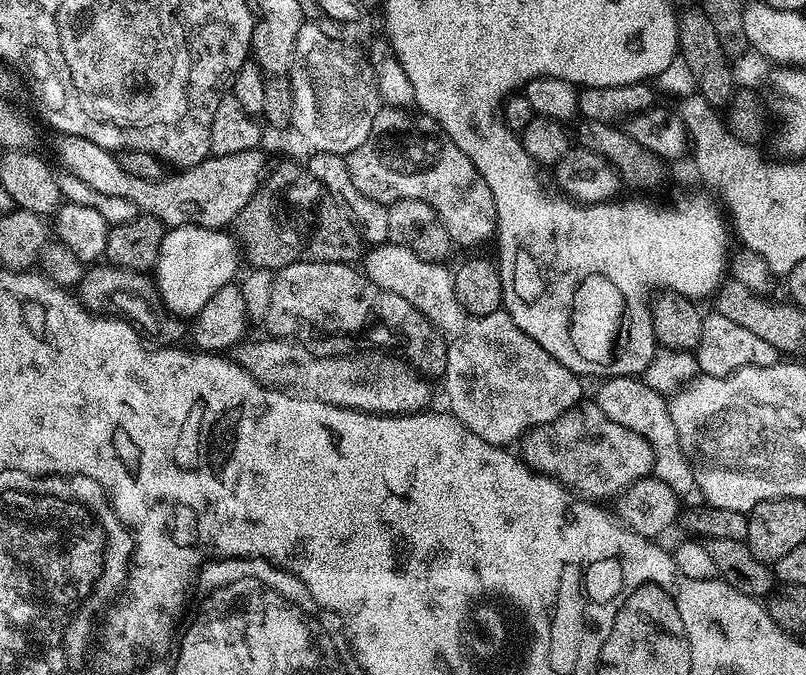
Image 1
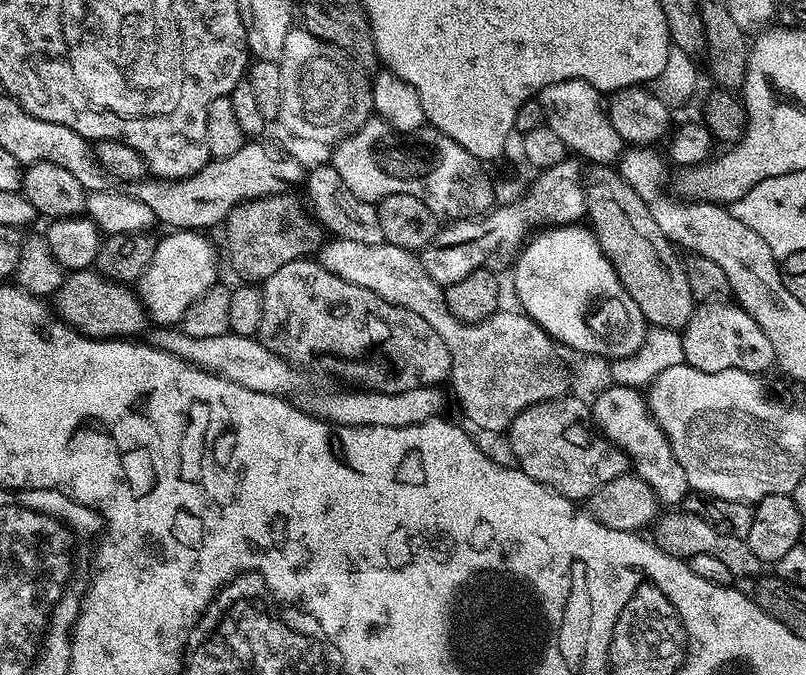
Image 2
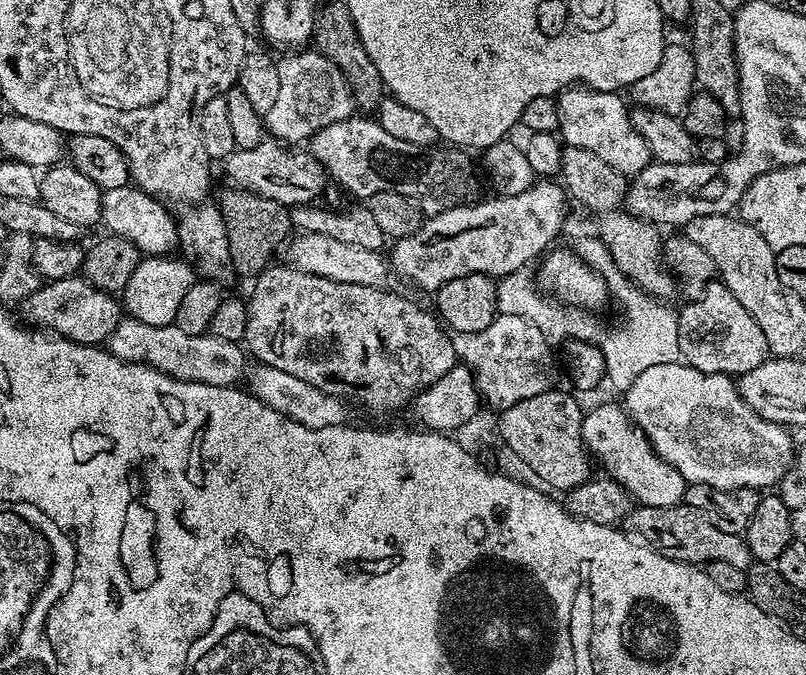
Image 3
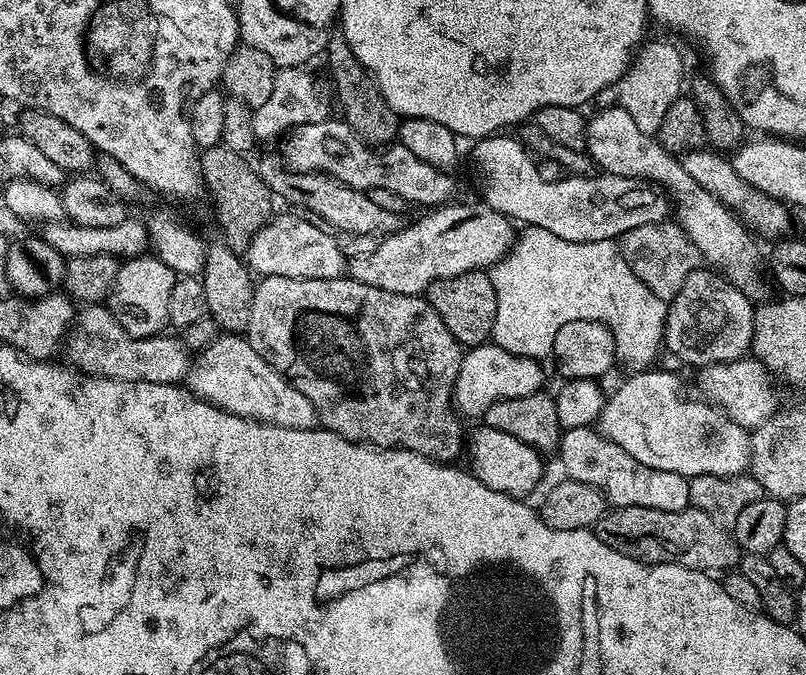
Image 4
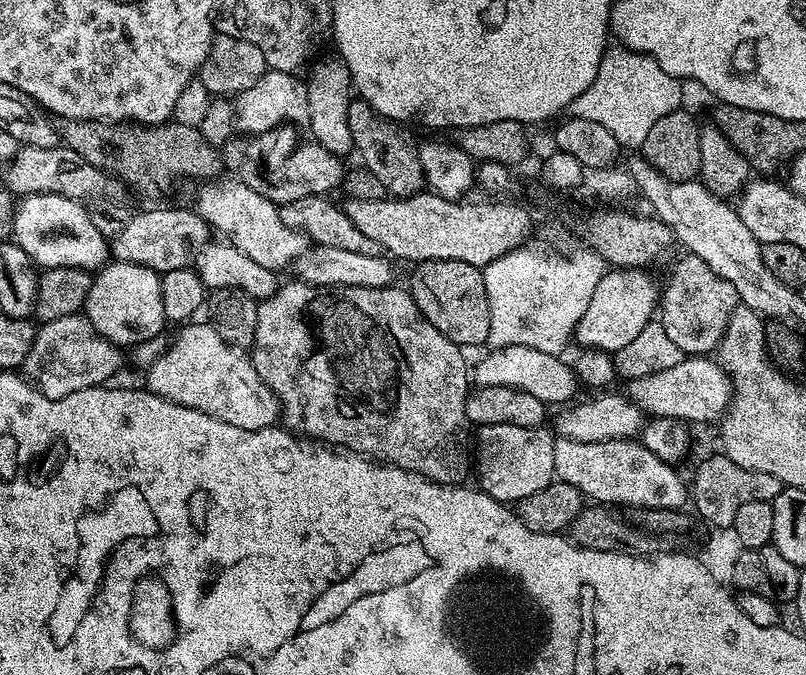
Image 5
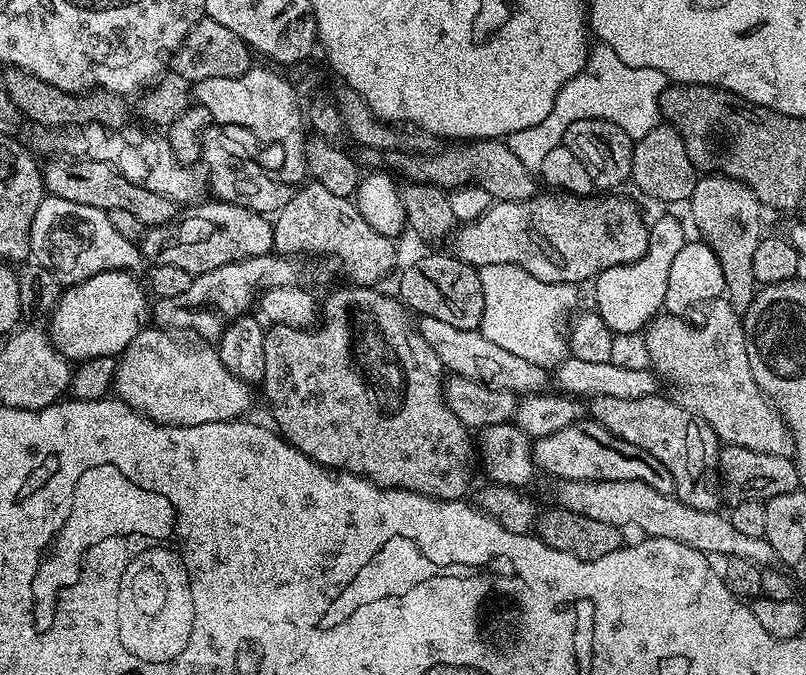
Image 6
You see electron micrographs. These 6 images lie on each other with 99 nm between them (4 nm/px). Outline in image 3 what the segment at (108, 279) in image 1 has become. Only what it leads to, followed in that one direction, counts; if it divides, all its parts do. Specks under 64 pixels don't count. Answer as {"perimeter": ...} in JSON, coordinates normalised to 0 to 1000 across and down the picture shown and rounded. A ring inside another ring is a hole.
{"perimeter":[[[96,406],[76,415],[51,419],[37,441],[22,452],[22,468],[31,481],[91,504],[98,510],[124,513],[150,477],[151,450],[140,434],[122,430],[113,418]]]}

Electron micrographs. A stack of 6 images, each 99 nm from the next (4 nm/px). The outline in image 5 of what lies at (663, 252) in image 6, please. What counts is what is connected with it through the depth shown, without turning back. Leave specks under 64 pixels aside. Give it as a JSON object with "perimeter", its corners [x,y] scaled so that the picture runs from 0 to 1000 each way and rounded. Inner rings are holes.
{"perimeter":[[[758,399],[751,401],[746,418],[737,427],[736,440],[732,441],[732,452],[727,453],[727,462],[718,473],[717,483],[711,492],[715,507],[720,507],[730,519],[743,520],[749,524],[761,524],[783,508],[790,501],[794,492],[810,473],[818,452],[819,427],[813,421],[806,403],[795,399]]]}

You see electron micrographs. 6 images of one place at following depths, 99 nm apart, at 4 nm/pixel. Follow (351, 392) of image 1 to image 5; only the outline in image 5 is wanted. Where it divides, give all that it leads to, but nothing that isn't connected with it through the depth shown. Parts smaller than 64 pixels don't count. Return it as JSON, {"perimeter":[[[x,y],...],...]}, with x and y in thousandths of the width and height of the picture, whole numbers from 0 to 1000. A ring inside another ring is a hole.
{"perimeter":[[[93,462],[82,465],[82,471],[67,471],[46,484],[37,524],[32,524],[30,532],[27,551],[52,584],[57,584],[57,590],[71,593],[97,578],[133,570],[138,564],[134,561],[153,539],[156,539],[155,523],[145,511],[123,498],[108,468]]]}

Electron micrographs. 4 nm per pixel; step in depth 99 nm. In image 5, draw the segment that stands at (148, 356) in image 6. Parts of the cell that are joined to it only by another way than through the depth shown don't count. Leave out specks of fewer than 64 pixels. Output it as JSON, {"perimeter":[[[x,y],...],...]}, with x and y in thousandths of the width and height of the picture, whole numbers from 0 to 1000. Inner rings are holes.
{"perimeter":[[[230,479],[212,505],[206,524],[181,547],[182,579],[221,601],[251,607],[251,613],[285,625],[285,631],[295,631],[295,637],[339,633],[350,616],[347,591],[335,572],[330,572],[330,566],[325,566],[320,548],[315,548],[311,526],[304,517],[279,507],[262,479],[241,479]]]}

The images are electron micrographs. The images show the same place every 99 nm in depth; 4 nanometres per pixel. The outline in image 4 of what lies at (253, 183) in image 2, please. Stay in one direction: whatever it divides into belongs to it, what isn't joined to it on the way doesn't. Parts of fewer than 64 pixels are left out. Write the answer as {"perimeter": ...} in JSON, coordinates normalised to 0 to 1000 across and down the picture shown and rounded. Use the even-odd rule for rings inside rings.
{"perimeter":[[[328,231],[323,237],[323,249],[320,243],[320,259],[339,292],[347,295],[349,290],[355,301],[367,307],[364,310],[376,311],[378,316],[388,314],[382,317],[418,345],[427,344],[426,347],[432,350],[467,350],[493,344],[499,336],[498,321],[493,316],[474,311],[474,305],[468,305],[457,286],[429,276],[414,262],[406,261],[403,255],[359,255],[344,233],[341,237],[337,231]]]}

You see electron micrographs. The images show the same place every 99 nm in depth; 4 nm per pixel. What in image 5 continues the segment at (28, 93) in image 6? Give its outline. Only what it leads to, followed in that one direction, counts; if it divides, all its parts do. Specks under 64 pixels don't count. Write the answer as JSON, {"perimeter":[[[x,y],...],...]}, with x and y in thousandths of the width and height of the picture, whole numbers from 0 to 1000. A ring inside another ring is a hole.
{"perimeter":[[[76,176],[72,188],[78,212],[102,228],[112,246],[133,255],[158,277],[160,273],[179,290],[196,289],[217,261],[239,261],[243,270],[258,270],[274,259],[274,227],[254,207],[247,190],[217,181],[192,187],[140,187],[134,181],[82,176]]]}

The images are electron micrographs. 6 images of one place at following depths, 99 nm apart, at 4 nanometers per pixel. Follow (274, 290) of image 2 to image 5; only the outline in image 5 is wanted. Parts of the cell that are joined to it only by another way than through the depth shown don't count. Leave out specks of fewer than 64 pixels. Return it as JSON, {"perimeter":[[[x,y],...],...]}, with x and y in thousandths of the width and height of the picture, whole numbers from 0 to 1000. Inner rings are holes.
{"perimeter":[[[364,413],[364,421],[349,419],[342,434],[335,441],[321,446],[320,483],[315,489],[315,507],[310,517],[315,548],[340,578],[347,591],[350,628],[356,639],[402,661],[411,661],[418,667],[431,667],[458,677],[474,687],[485,687],[488,693],[498,693],[541,717],[574,719],[583,699],[583,630],[578,619],[578,596],[583,579],[583,539],[576,535],[577,517],[569,510],[558,507],[548,489],[538,489],[538,483],[519,459],[510,431],[501,433],[493,424],[480,427],[450,427],[434,424],[433,427],[396,427],[393,421],[378,421],[376,415]]]}

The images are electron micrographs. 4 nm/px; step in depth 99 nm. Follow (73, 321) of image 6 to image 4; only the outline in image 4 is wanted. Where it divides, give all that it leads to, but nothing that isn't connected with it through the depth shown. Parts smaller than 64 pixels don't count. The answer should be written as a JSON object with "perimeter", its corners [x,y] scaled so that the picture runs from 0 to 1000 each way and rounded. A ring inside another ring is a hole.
{"perimeter":[[[180,376],[169,379],[164,385],[154,385],[146,400],[146,412],[141,412],[141,424],[134,437],[132,453],[139,461],[141,471],[146,471],[146,477],[151,483],[151,489],[156,489],[156,495],[197,498],[210,484],[207,459],[210,458],[211,433],[216,428],[220,413],[220,404],[213,403],[211,394],[206,394],[206,388],[201,388],[191,376]]]}

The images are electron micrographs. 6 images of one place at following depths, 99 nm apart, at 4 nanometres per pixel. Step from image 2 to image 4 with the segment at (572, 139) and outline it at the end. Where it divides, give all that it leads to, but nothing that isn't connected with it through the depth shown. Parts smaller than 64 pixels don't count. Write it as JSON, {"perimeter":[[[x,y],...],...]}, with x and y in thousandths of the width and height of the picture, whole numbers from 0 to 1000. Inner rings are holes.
{"perimeter":[[[762,154],[758,156],[759,160],[752,160],[744,164],[742,169],[737,170],[728,179],[726,188],[726,218],[727,224],[731,230],[731,236],[739,244],[739,241],[746,247],[743,249],[751,259],[757,259],[762,262],[779,262],[787,264],[788,267],[805,267],[809,271],[814,271],[820,274],[825,283],[828,283],[830,289],[830,295],[835,299],[836,304],[836,323],[837,327],[844,333],[847,342],[852,347],[859,359],[867,367],[867,373],[870,381],[885,397],[892,400],[902,413],[907,415],[907,418],[913,422],[913,425],[921,430],[929,430],[928,427],[933,425],[935,421],[935,415],[938,412],[935,406],[935,397],[933,394],[933,385],[939,379],[940,370],[938,367],[937,359],[933,356],[931,347],[932,342],[927,338],[927,333],[918,326],[918,323],[908,314],[907,310],[900,307],[897,301],[888,290],[881,287],[878,281],[873,277],[867,276],[866,270],[857,264],[856,258],[851,256],[847,241],[833,225],[825,222],[824,218],[820,216],[819,210],[810,201],[803,196],[799,196],[792,190],[792,184],[787,181],[787,175],[782,173],[782,169],[775,160],[770,160],[769,156]]]}

